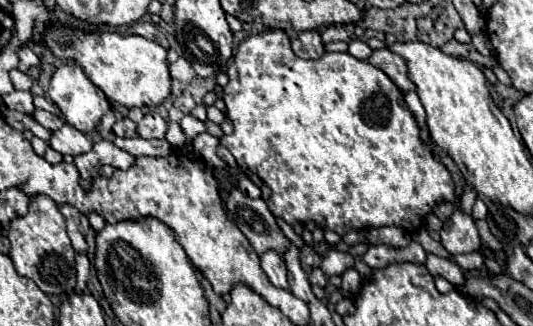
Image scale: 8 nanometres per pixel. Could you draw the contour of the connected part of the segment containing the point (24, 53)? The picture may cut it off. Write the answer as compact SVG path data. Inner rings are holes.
M27 44L21 46L17 54L19 54L19 70L23 70L23 72L25 72L29 66L39 64L39 56L37 56L37 54L27 46Z

